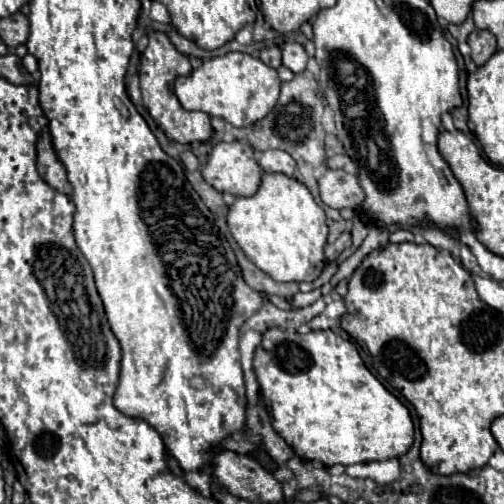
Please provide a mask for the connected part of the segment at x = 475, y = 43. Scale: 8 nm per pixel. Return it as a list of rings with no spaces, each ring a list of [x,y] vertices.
[[[474,30],[468,36],[468,44],[472,48],[472,60],[476,66],[482,66],[496,52],[496,38],[488,30]]]

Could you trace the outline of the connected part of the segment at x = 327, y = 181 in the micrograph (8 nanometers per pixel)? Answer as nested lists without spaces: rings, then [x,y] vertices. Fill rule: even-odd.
[[[326,170],[326,174],[320,178],[318,184],[320,184],[322,202],[330,208],[358,210],[364,200],[364,192],[356,176],[346,174],[344,170]]]

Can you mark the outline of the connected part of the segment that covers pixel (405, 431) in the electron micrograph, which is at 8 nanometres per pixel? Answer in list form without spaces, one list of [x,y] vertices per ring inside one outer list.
[[[282,328],[266,330],[254,356],[254,372],[262,398],[266,400],[266,408],[270,408],[274,430],[294,448],[298,456],[306,460],[320,460],[324,466],[390,460],[404,456],[414,442],[414,422],[410,410],[364,366],[358,348],[332,330],[308,334]]]

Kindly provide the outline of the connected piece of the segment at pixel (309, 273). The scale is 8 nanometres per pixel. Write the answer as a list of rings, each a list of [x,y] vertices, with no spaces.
[[[266,172],[262,176],[262,184],[254,196],[238,196],[228,212],[228,228],[238,246],[244,250],[244,254],[268,276],[272,276],[278,282],[312,282],[320,276],[322,268],[326,266],[324,257],[324,244],[328,238],[328,226],[326,226],[326,214],[324,210],[314,202],[310,190],[298,182],[296,178],[290,178],[286,174],[274,174]]]

